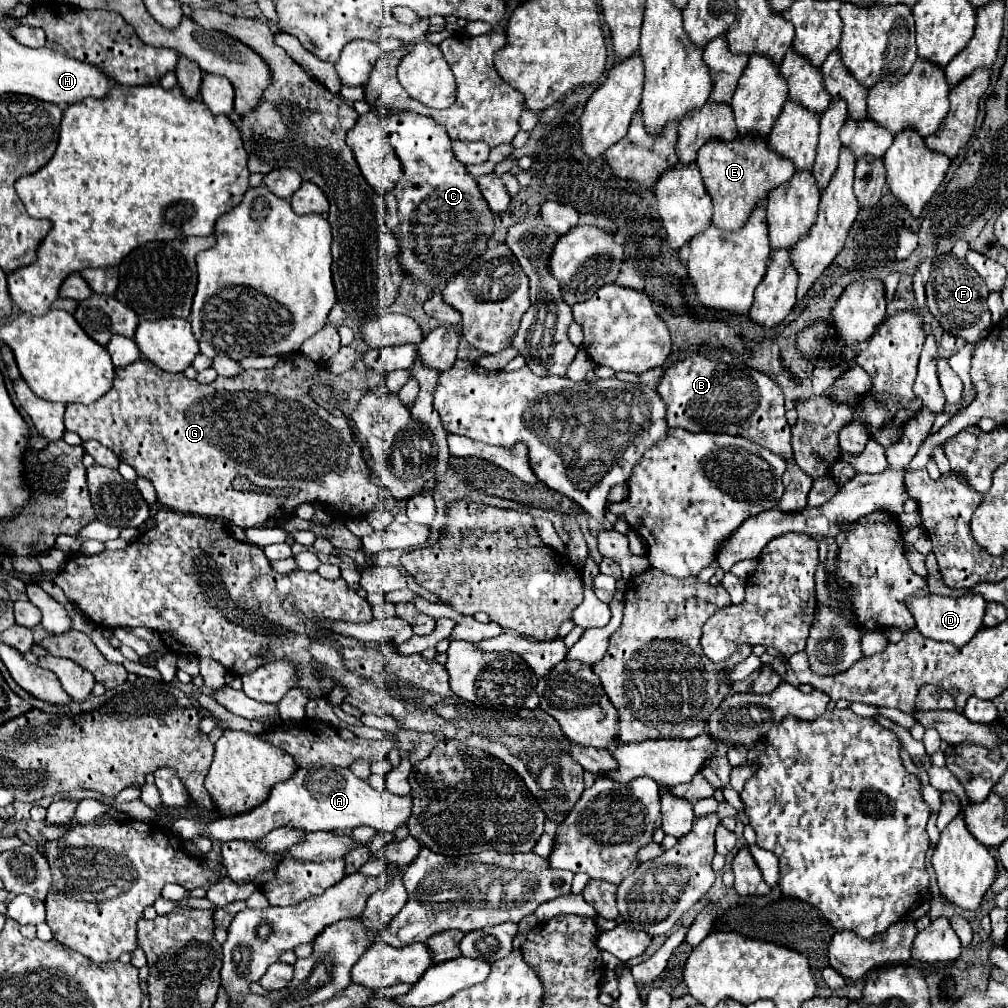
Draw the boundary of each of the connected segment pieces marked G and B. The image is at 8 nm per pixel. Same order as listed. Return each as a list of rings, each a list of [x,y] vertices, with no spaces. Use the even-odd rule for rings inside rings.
[[[299,351],[283,355],[273,369],[243,371],[239,377],[231,379],[217,377],[211,385],[201,385],[195,379],[187,379],[183,373],[165,373],[153,363],[137,359],[117,369],[115,387],[99,401],[91,405],[69,403],[65,409],[65,431],[77,433],[83,441],[95,439],[109,447],[123,463],[131,465],[139,477],[153,483],[161,505],[179,513],[213,517],[249,529],[261,527],[267,519],[291,517],[299,503],[327,503],[335,517],[349,521],[349,517],[365,517],[379,501],[379,487],[369,481],[367,463],[353,439],[351,411],[365,391],[367,383],[361,373],[347,371],[335,375]],[[313,385],[341,393],[341,399],[335,397],[335,401],[343,417],[331,415],[313,401],[309,393]],[[239,475],[249,477],[249,481],[263,489],[279,489],[283,495],[271,497],[269,493],[237,491],[231,483]]]
[[[695,353],[683,361],[677,361],[673,367],[665,371],[661,383],[657,385],[657,393],[661,395],[667,407],[669,427],[681,427],[693,433],[711,431],[711,433],[741,435],[773,451],[787,463],[793,463],[791,427],[785,419],[783,391],[765,373],[759,373],[743,365],[735,367],[735,365],[725,365],[723,361],[711,361]],[[741,385],[747,387],[743,389],[743,401],[741,401]]]

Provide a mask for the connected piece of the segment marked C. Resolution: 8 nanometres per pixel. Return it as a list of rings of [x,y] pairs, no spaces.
[[[380,100],[377,101],[376,110],[384,125],[385,137],[399,155],[405,171],[403,177],[397,181],[395,189],[385,195],[385,219],[395,237],[399,239],[401,265],[407,273],[413,275],[415,281],[443,285],[459,269],[463,269],[465,263],[471,263],[487,249],[487,243],[493,235],[493,213],[481,197],[477,181],[467,173],[465,165],[455,159],[451,151],[451,139],[443,131],[443,127],[439,127],[439,123],[435,123],[431,117],[415,115],[411,111],[387,111]]]

